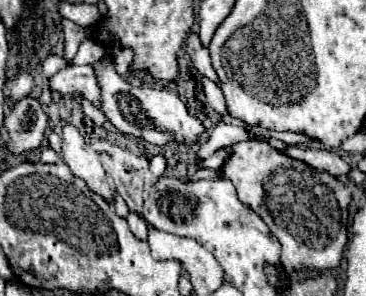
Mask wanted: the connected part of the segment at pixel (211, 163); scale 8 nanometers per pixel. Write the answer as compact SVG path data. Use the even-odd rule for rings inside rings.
M221 149L221 151L209 155L207 159L197 159L195 161L197 163L197 169L219 169L223 165L223 161L225 161L227 155L229 155L227 149Z

